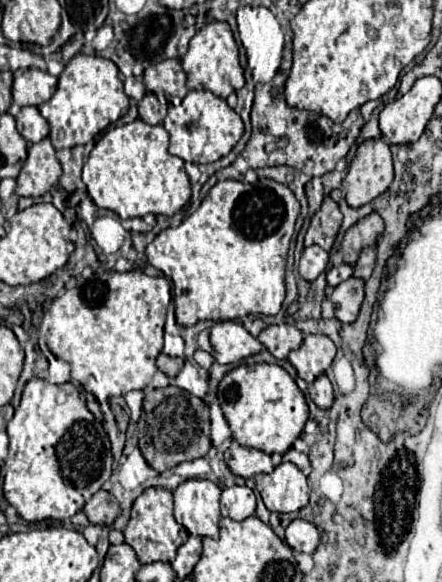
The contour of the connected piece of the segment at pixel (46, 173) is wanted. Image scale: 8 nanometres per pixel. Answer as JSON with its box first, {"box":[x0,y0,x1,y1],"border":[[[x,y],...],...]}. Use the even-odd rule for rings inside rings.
{"box":[16,139,62,197],"border":[[[42,139],[40,143],[28,147],[28,159],[16,179],[16,193],[20,197],[42,197],[52,185],[58,183],[60,175],[62,165],[56,159],[56,151],[50,139]]]}

